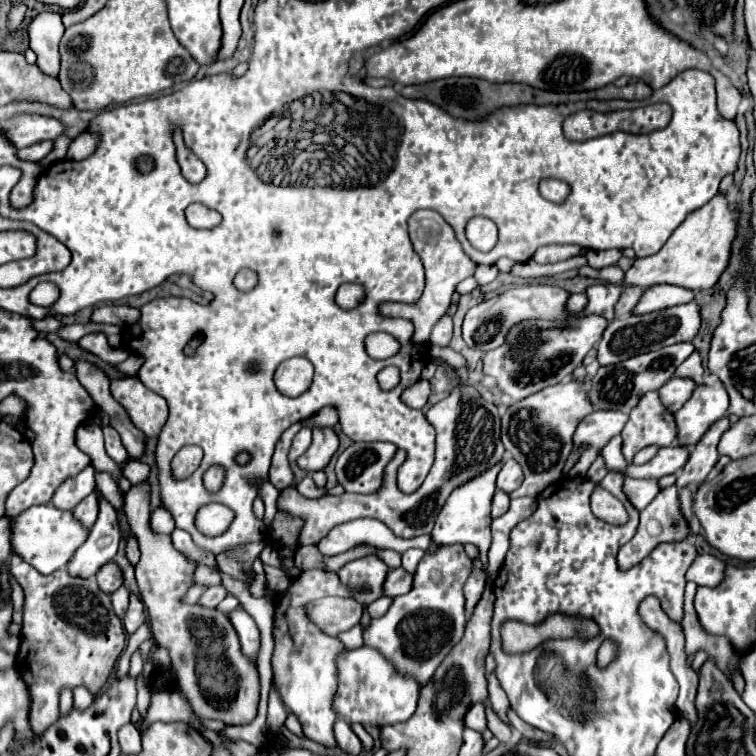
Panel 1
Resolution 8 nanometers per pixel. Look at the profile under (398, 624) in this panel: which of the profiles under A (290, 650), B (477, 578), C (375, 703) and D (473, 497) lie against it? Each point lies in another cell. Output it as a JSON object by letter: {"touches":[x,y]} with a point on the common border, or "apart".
{"A":"apart","B":{"touches":[463,587]},"C":{"touches":[392,665]},"D":{"touches":[452,544]}}

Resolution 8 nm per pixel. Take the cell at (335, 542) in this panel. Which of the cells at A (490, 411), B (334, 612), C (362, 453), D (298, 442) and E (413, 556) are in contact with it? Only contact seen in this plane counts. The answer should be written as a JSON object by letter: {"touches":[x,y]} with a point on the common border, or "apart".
{"A":{"touches":[377,520]},"B":"apart","C":"apart","D":"apart","E":{"touches":[412,548]}}

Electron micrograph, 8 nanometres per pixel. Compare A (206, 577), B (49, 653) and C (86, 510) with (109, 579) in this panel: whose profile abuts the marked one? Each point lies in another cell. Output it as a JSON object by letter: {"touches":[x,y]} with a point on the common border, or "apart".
{"A":"apart","B":{"touches":[99,587]},"C":"apart"}

